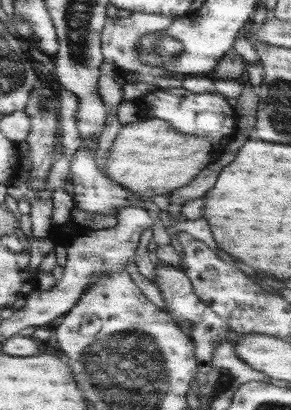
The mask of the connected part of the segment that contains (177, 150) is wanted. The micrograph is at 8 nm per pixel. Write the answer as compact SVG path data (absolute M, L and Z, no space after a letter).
M141 119L121 125L110 148L104 172L106 176L128 192L154 196L170 195L172 190L188 184L208 162L210 144L180 136L168 130L168 124L160 119Z

